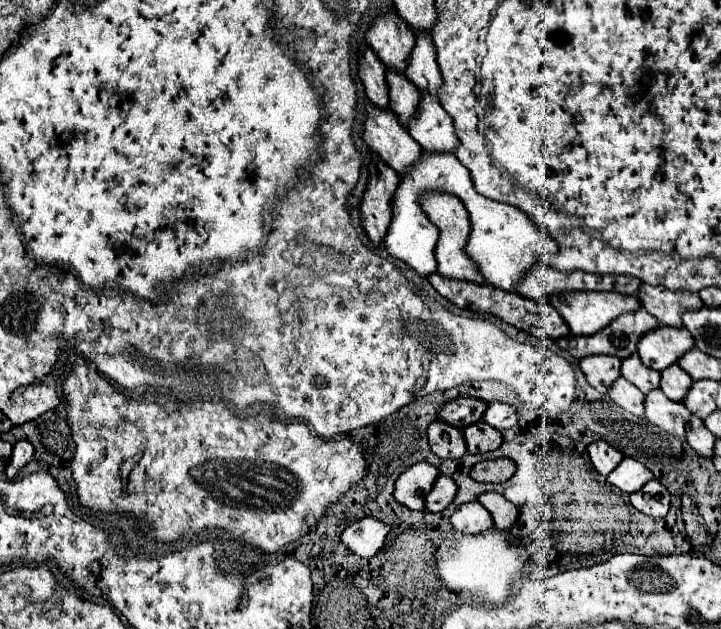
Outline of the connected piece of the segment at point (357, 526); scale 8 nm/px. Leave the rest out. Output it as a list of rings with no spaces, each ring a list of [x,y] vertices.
[[[362,518],[344,530],[340,540],[356,556],[370,558],[384,546],[388,532],[390,528],[384,522],[376,518]]]

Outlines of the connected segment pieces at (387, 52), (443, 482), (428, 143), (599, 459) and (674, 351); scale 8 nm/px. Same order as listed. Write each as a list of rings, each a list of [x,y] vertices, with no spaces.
[[[388,12],[384,18],[376,18],[366,34],[368,44],[386,68],[404,74],[408,68],[408,58],[414,50],[416,36],[396,12]]]
[[[440,474],[426,494],[426,510],[428,512],[442,512],[456,496],[456,482],[444,474]]]
[[[422,94],[422,100],[424,100],[424,106],[420,106],[420,118],[416,118],[416,126],[412,126],[412,130],[408,130],[410,136],[422,146],[424,152],[430,152],[430,154],[456,152],[460,140],[456,136],[452,118],[444,112],[444,108],[440,106],[440,102],[436,102],[436,98],[424,98],[424,94]]]
[[[598,440],[598,442],[592,442],[588,446],[588,454],[590,454],[590,460],[594,464],[594,468],[600,472],[600,474],[610,474],[614,470],[616,464],[620,464],[620,460],[624,458],[624,454],[612,446],[608,446],[606,442]]]
[[[662,326],[660,330],[652,330],[652,334],[644,334],[638,344],[638,356],[642,358],[644,366],[662,372],[664,368],[676,364],[682,354],[694,348],[692,334],[684,330],[672,330]]]

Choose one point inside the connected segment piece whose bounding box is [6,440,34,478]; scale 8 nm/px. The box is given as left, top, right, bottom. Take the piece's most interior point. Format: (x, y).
(22, 452)

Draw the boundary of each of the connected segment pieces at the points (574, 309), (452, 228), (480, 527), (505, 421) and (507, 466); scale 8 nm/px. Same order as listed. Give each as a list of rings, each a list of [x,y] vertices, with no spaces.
[[[576,292],[576,294],[554,294],[548,298],[552,306],[560,312],[564,322],[570,326],[570,332],[576,336],[592,336],[606,328],[612,320],[616,320],[620,314],[630,314],[642,308],[640,300],[630,294],[616,294],[616,292]]]
[[[432,192],[426,194],[422,198],[422,208],[426,212],[426,216],[438,226],[440,230],[440,238],[436,244],[436,260],[438,260],[438,274],[446,276],[446,278],[454,278],[454,280],[466,280],[466,282],[476,282],[476,284],[486,284],[486,280],[482,278],[480,270],[476,268],[476,264],[472,262],[472,258],[466,254],[466,244],[468,244],[468,236],[470,236],[470,214],[464,208],[464,204],[452,196],[452,194],[442,194],[442,192]]]
[[[468,502],[462,504],[450,518],[454,530],[464,532],[464,534],[480,534],[488,528],[494,526],[492,516],[488,514],[488,510],[484,506],[480,506],[480,502]]]
[[[494,402],[494,404],[488,404],[486,412],[484,412],[484,420],[496,428],[496,430],[508,430],[516,424],[518,420],[518,414],[514,410],[514,406],[510,404],[500,404],[500,402]]]
[[[498,458],[498,460],[486,460],[486,462],[478,462],[470,476],[476,482],[504,482],[514,474],[516,466],[512,460],[508,458]]]

